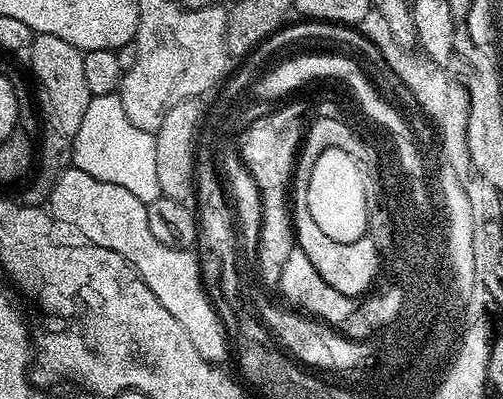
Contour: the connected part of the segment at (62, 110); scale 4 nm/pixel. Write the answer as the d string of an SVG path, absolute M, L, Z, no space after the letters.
M36 34L29 51L31 70L39 85L39 102L47 117L46 125L69 139L75 137L77 128L81 128L85 108L89 108L89 100L93 97L89 92L89 83L85 80L83 56L84 51L73 48L73 44L48 34Z

